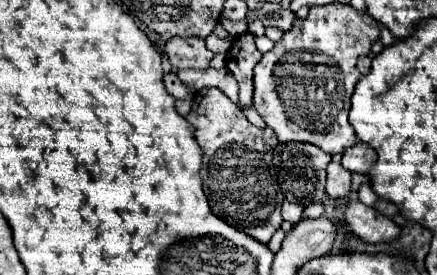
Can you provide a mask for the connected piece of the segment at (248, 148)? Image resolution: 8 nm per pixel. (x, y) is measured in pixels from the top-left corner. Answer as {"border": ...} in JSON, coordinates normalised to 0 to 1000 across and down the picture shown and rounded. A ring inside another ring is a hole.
{"border":[[[490,316],[444,338],[426,440],[449,462],[449,513],[467,549],[462,651],[485,775],[586,876],[613,884],[641,833],[641,753],[650,731],[622,600],[622,542],[636,527],[632,484],[613,462],[581,462],[554,396]]]}

